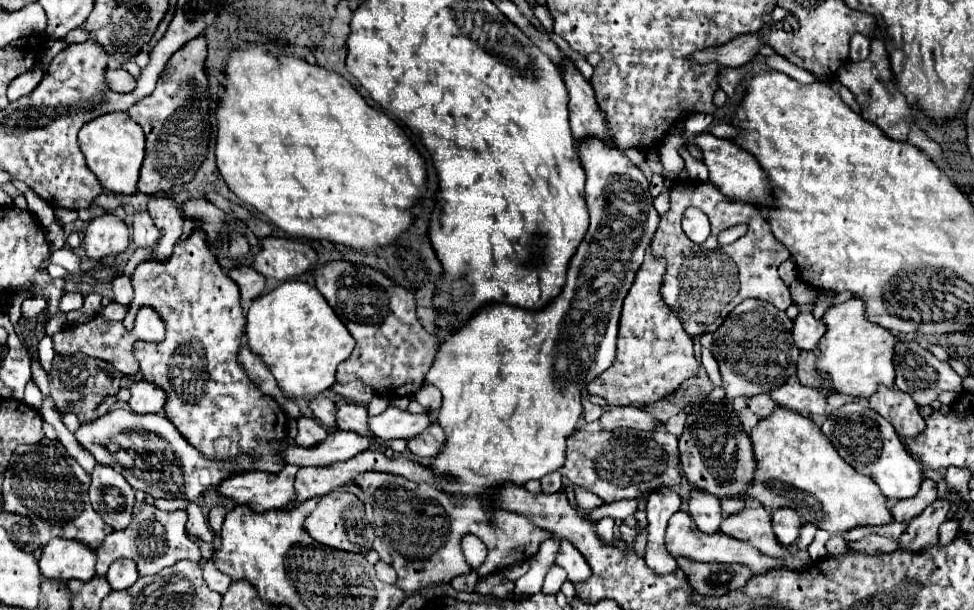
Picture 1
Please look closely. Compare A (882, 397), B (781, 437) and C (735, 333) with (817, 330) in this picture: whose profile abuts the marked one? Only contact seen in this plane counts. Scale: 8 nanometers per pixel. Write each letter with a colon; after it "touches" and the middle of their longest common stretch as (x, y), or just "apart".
A: apart
B: apart
C: touches (793, 338)

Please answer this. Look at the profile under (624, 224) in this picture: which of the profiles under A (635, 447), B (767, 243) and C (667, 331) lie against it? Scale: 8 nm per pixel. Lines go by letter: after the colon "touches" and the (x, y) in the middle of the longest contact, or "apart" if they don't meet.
A: touches (565, 453)
B: touches (655, 231)
C: touches (618, 327)

